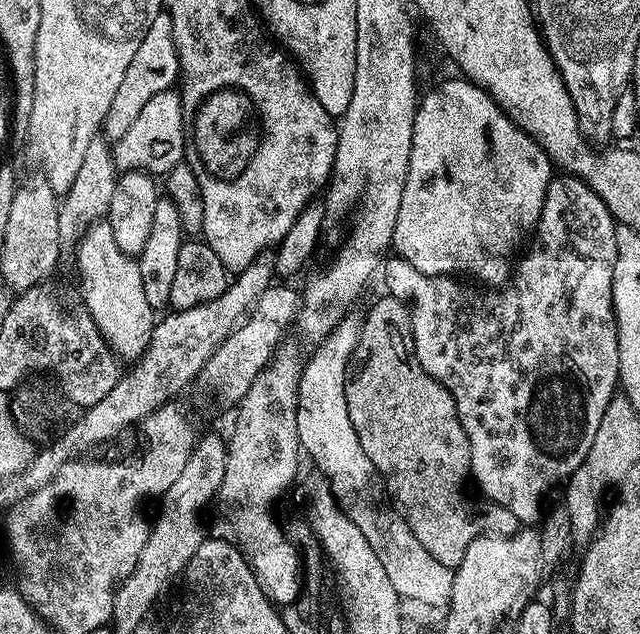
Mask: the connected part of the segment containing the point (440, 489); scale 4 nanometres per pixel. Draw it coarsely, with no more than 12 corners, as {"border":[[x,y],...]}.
{"border":[[382,293],[346,385],[364,453],[436,561],[517,533],[466,492],[468,433]]}

